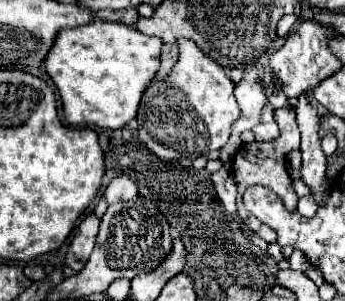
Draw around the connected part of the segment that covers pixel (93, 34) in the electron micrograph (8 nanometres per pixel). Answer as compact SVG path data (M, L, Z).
M94 20L86 26L58 30L44 66L56 84L64 120L70 126L122 128L138 112L140 96L158 72L162 40L140 34L126 24Z

